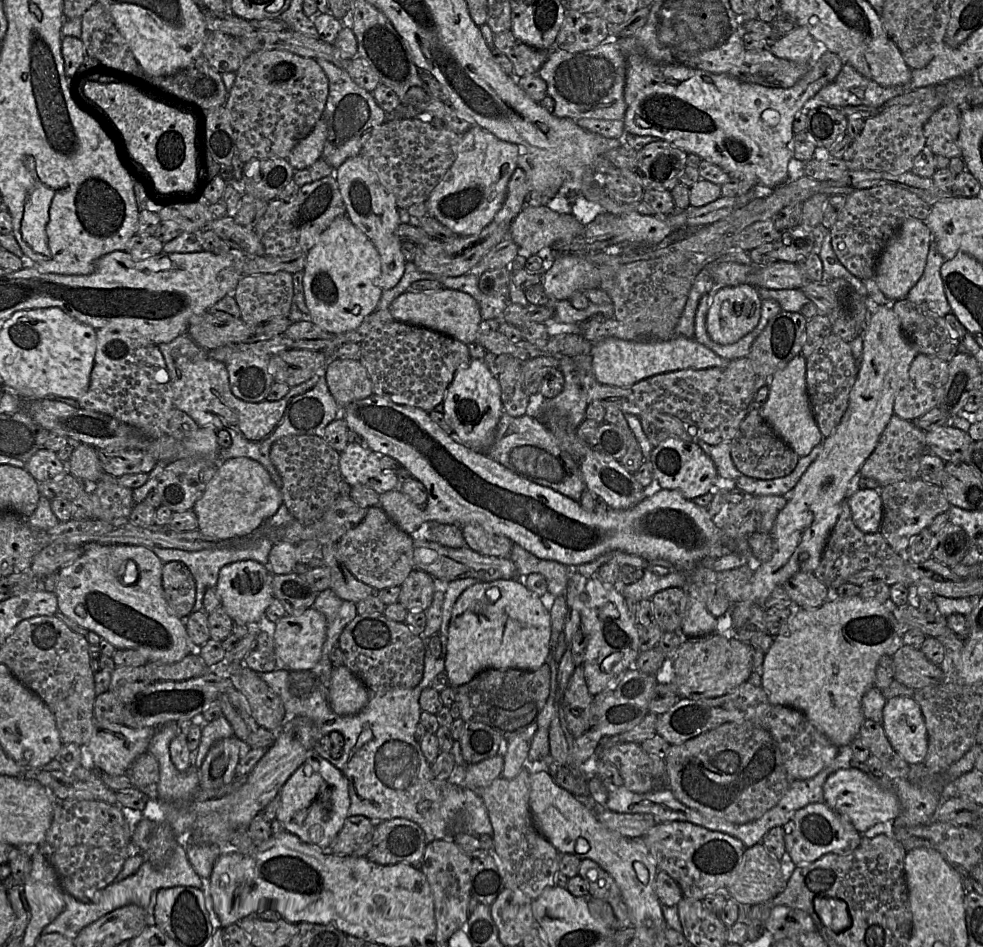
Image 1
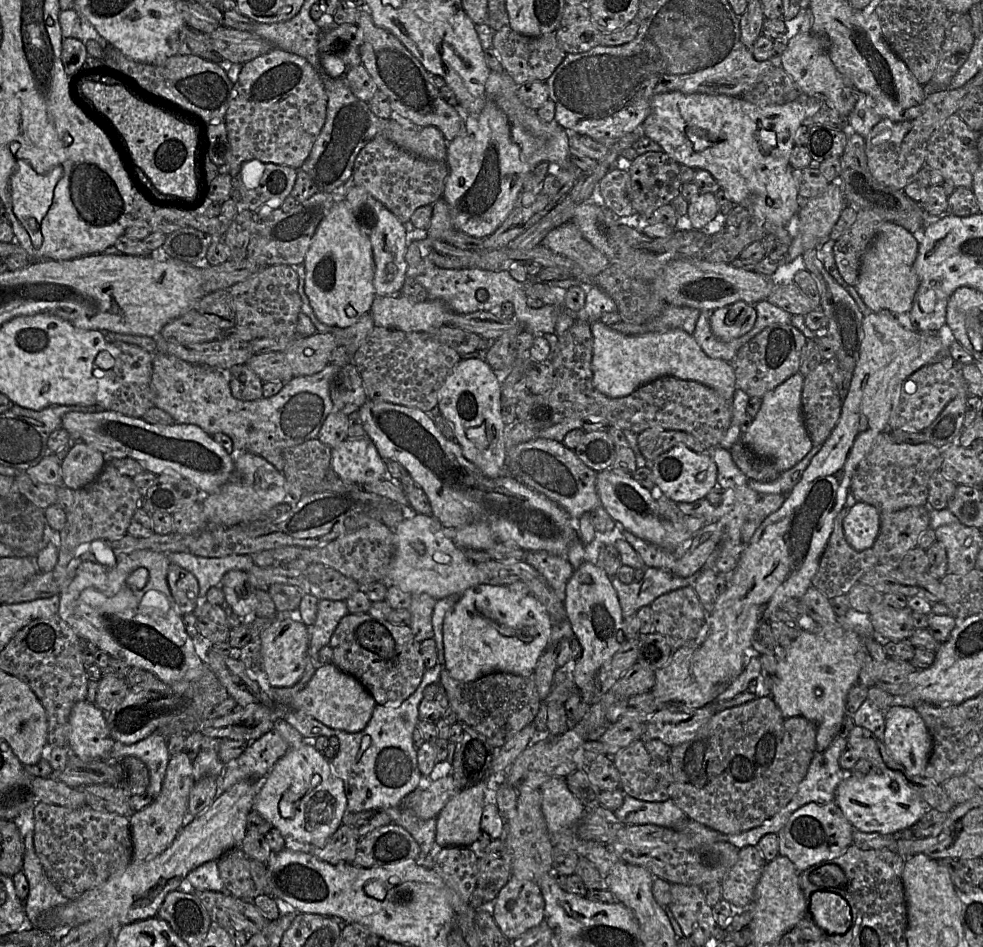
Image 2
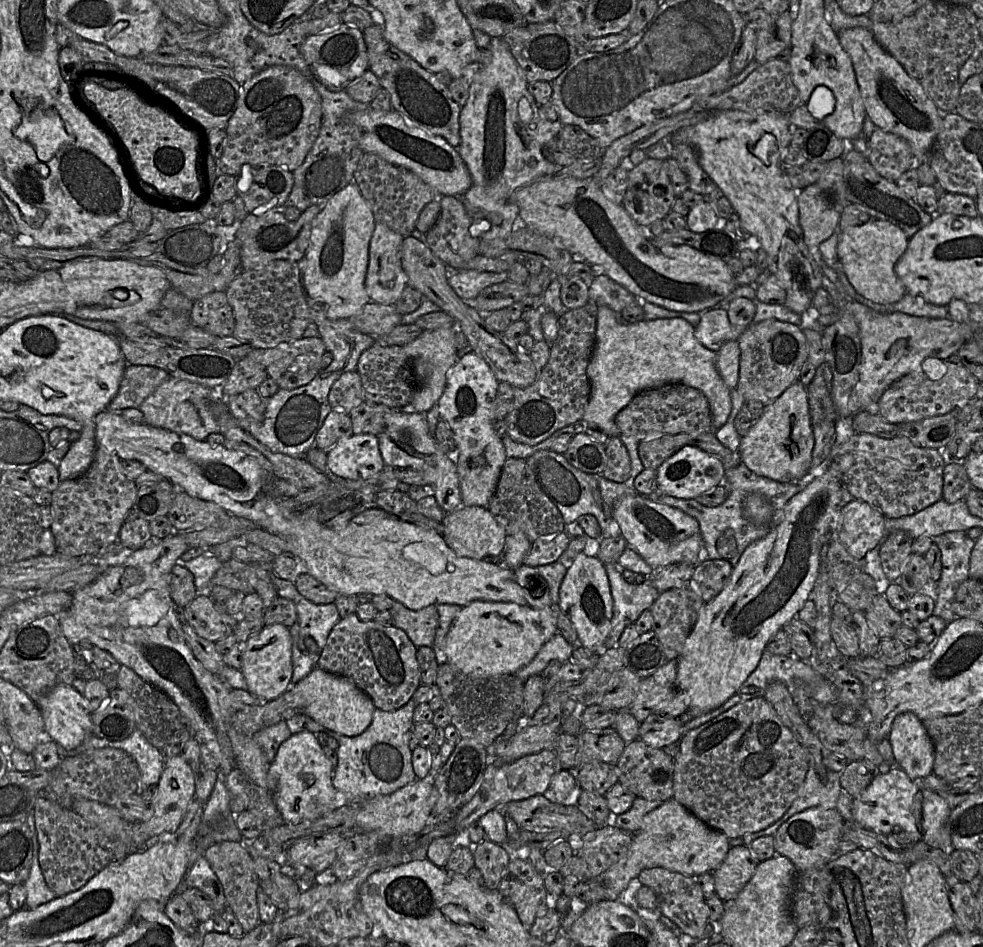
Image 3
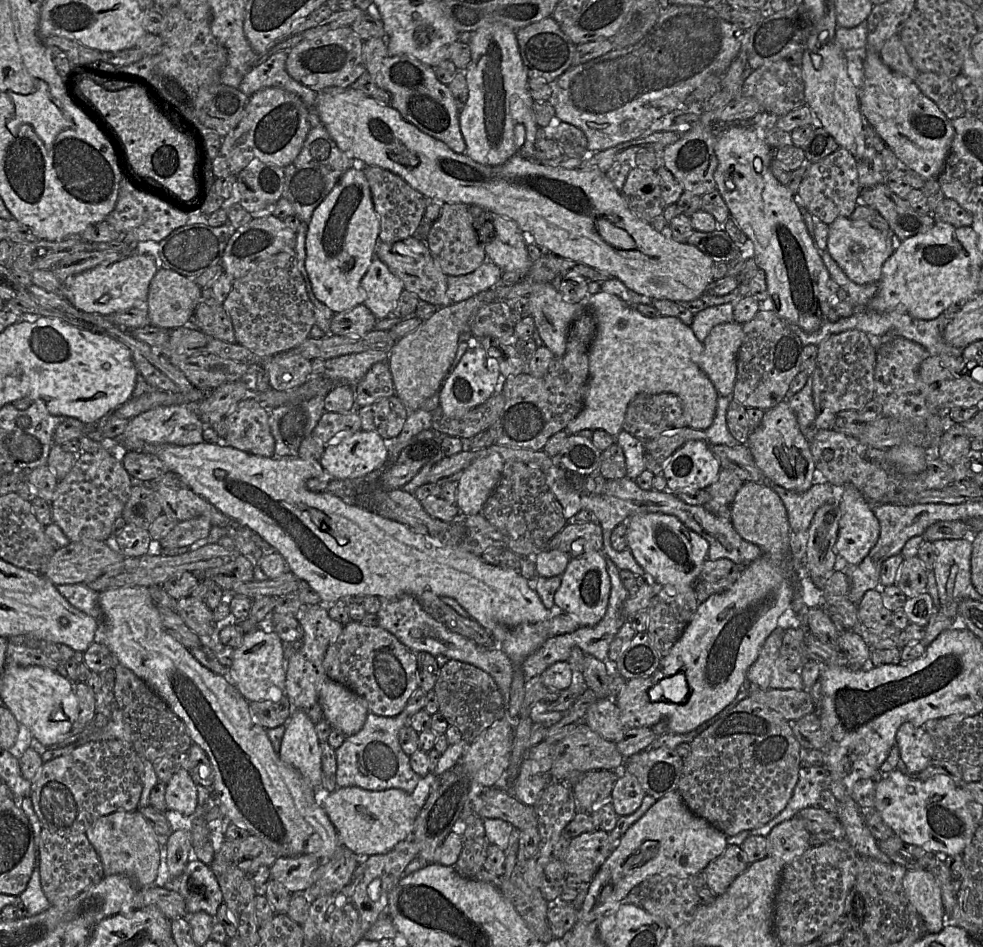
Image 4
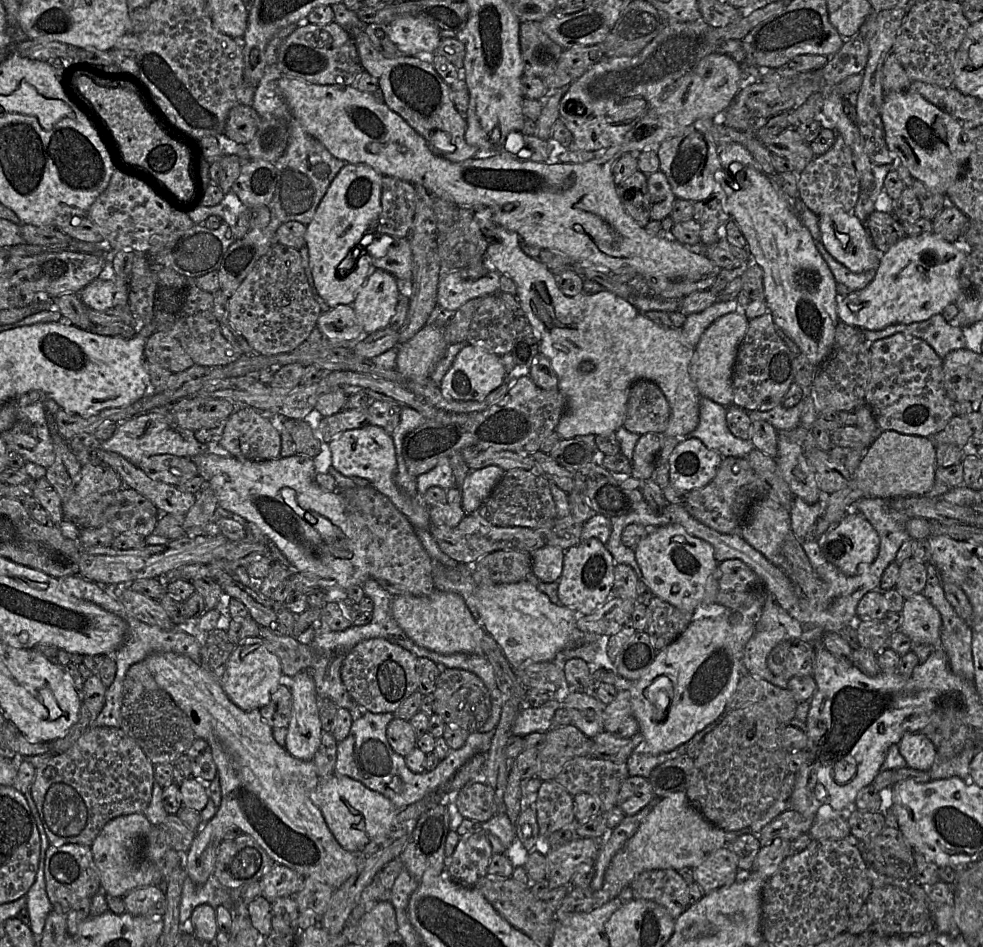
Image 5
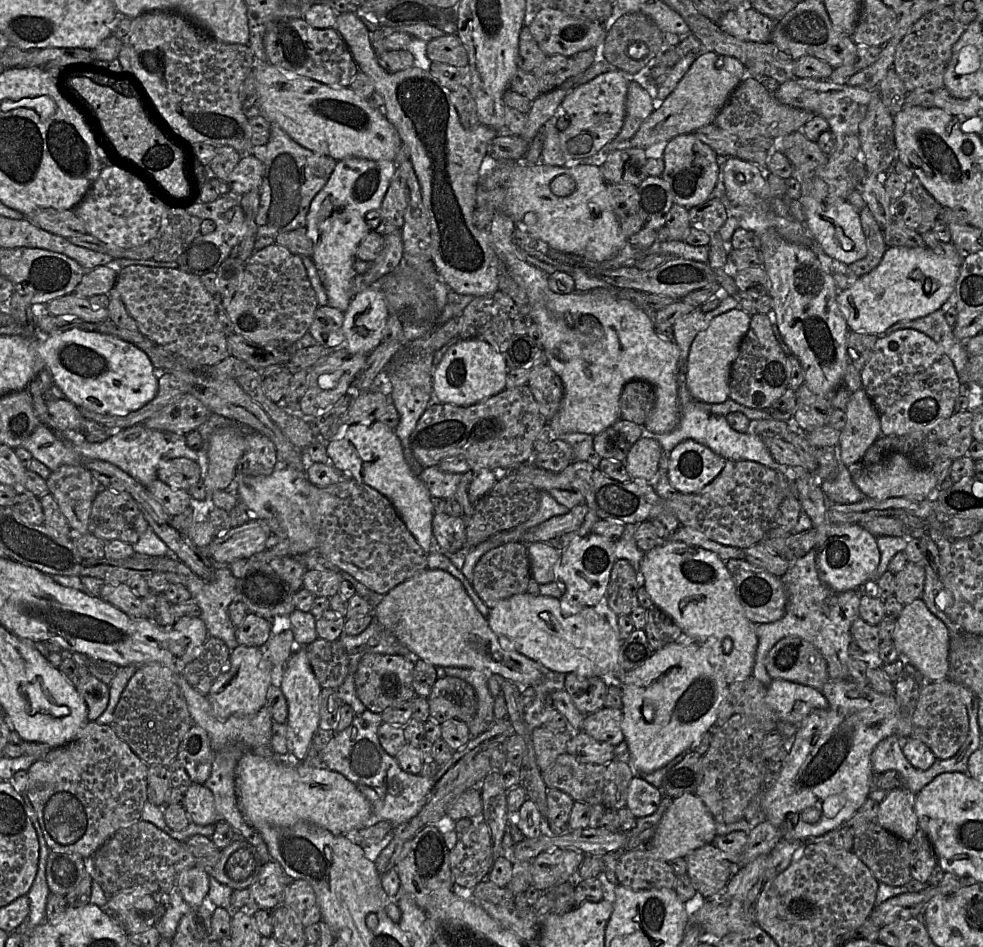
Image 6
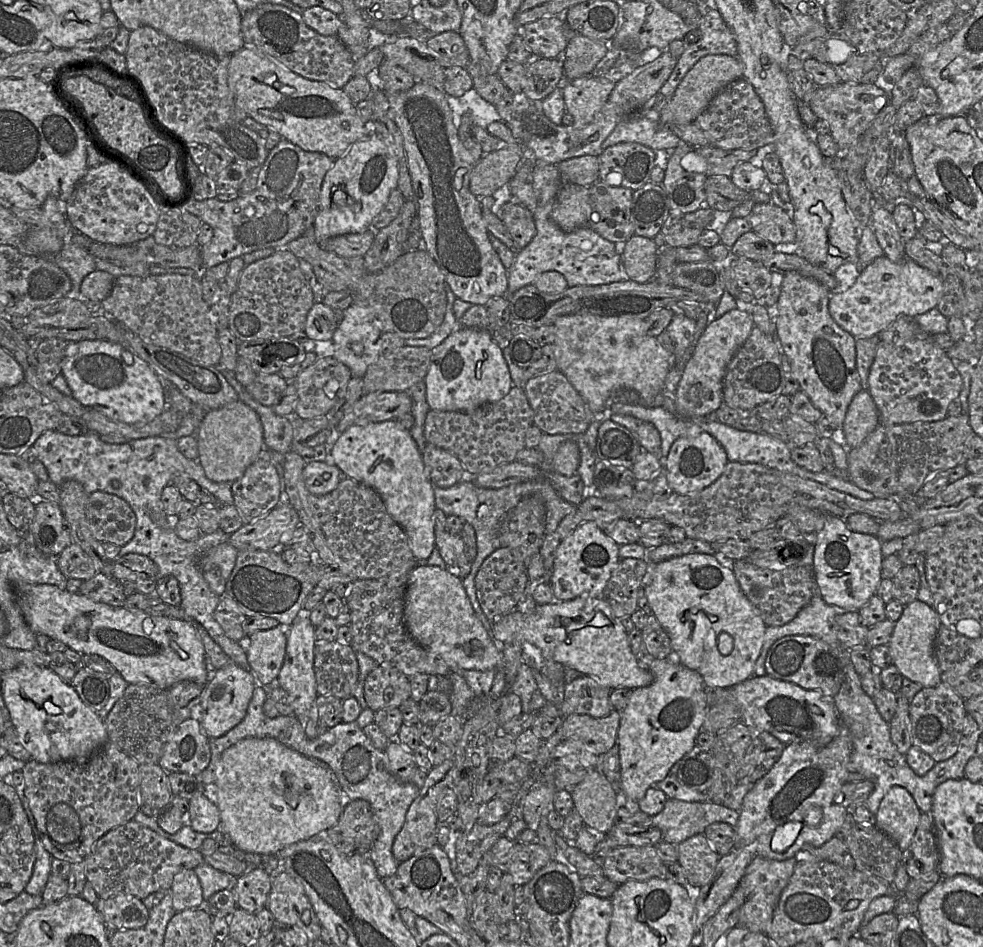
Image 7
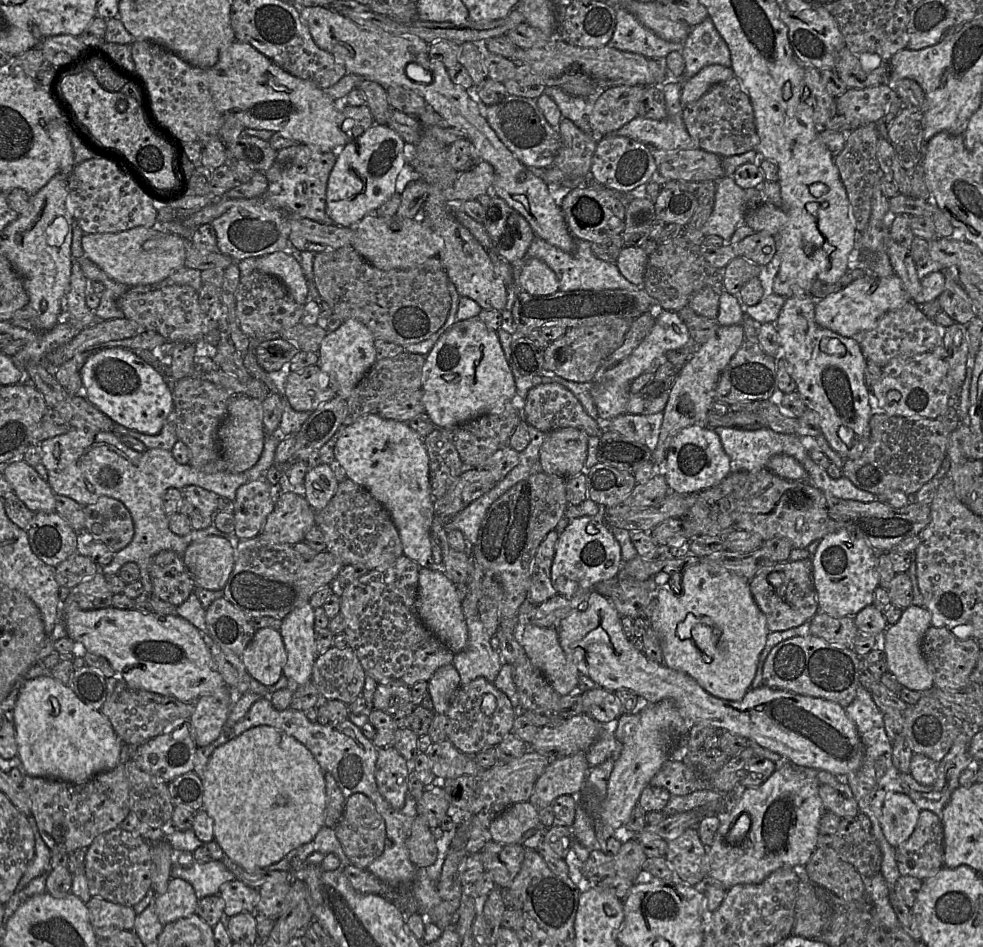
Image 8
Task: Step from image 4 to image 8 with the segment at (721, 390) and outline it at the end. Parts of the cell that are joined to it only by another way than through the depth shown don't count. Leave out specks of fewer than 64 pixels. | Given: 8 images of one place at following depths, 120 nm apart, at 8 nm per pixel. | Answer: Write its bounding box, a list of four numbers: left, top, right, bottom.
[651,324,745,468]

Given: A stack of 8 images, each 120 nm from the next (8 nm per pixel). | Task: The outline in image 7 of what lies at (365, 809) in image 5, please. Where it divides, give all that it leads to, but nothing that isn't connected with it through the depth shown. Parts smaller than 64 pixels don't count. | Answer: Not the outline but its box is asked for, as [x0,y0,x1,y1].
[203,737,345,855]

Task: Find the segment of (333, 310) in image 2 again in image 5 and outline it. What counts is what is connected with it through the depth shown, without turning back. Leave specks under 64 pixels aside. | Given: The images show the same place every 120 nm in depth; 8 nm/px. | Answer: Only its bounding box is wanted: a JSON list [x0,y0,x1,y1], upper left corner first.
[305,164,382,308]

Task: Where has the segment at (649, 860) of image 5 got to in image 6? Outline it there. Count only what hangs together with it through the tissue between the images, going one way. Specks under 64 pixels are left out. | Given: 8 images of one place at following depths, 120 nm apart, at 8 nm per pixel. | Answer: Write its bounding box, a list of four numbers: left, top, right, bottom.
[646,793,717,863]

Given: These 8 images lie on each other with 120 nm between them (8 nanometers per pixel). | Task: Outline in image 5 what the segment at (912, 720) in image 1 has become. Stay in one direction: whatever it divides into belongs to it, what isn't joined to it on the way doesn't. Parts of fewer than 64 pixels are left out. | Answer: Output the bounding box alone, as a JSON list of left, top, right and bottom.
[899,732,937,771]

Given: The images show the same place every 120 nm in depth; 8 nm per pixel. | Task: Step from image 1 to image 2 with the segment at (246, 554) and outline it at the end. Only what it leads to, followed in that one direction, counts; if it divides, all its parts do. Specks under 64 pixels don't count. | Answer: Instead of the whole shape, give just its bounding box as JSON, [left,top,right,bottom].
[167,552,255,603]

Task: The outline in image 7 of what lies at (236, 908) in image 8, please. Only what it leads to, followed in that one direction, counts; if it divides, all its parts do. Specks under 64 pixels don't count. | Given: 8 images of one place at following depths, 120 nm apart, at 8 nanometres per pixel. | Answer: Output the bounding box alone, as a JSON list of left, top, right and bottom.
[231,867,272,914]

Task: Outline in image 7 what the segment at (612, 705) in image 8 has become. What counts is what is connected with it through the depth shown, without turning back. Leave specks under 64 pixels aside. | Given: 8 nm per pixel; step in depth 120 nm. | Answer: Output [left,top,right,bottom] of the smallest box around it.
[560,675,613,718]

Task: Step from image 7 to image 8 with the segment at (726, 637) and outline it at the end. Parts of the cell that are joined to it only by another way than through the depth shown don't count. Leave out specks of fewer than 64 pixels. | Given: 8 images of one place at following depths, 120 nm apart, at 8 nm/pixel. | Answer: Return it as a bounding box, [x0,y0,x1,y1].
[650,564,769,700]

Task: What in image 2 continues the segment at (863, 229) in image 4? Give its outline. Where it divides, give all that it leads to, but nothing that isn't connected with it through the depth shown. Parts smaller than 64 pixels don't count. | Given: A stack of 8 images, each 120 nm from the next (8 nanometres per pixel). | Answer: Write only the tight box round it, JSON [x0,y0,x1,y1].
[854,222,921,315]

